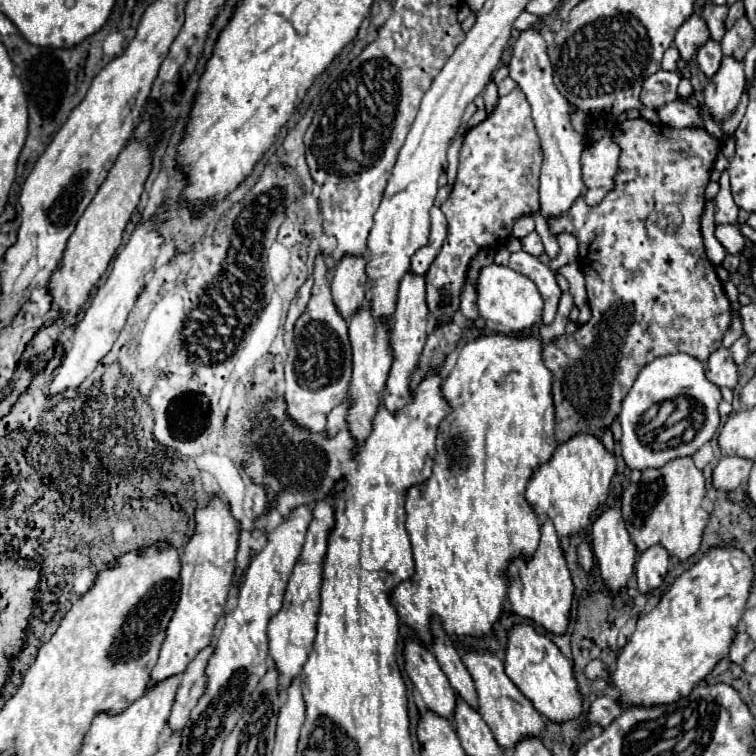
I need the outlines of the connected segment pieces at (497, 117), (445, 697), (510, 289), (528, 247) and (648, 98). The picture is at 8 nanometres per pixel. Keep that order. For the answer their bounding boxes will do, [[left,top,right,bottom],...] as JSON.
[[426,87,542,325],[404,639,456,721],[478,265,544,335],[522,231,544,257],[640,69,680,111]]

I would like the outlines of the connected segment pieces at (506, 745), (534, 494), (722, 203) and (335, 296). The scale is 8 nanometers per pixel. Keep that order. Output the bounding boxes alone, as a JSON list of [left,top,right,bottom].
[[462,653,546,749],[526,435,616,539],[714,171,739,224],[332,257,364,319]]

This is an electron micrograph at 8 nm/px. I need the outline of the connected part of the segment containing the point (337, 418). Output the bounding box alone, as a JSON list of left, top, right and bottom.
[324,401,350,439]

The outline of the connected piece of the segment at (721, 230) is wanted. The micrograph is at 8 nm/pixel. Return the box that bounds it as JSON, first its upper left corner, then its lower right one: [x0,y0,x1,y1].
[716,225,744,255]

